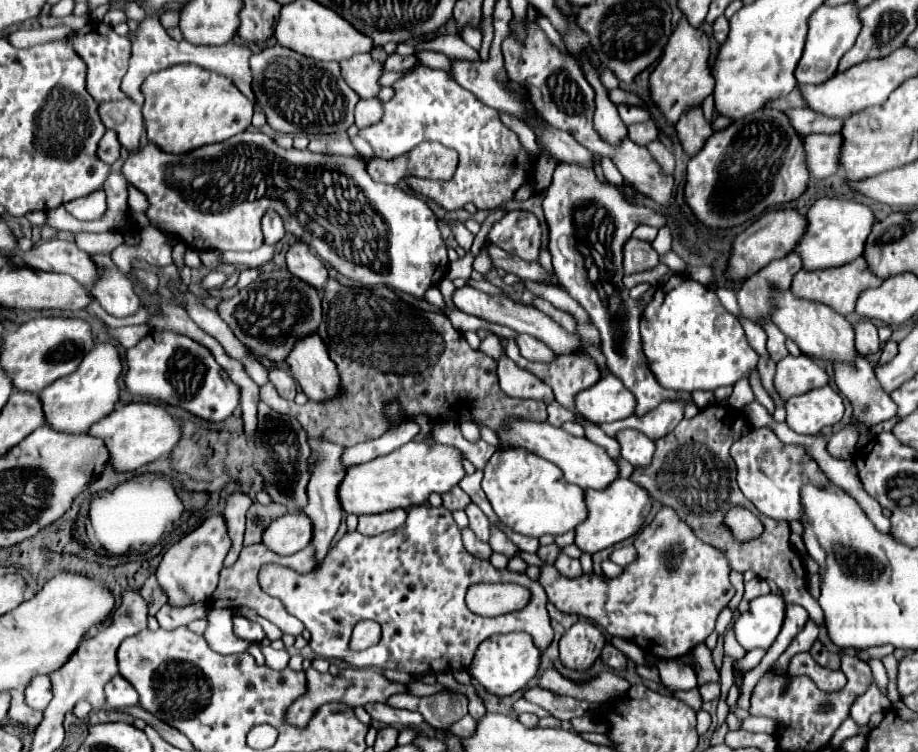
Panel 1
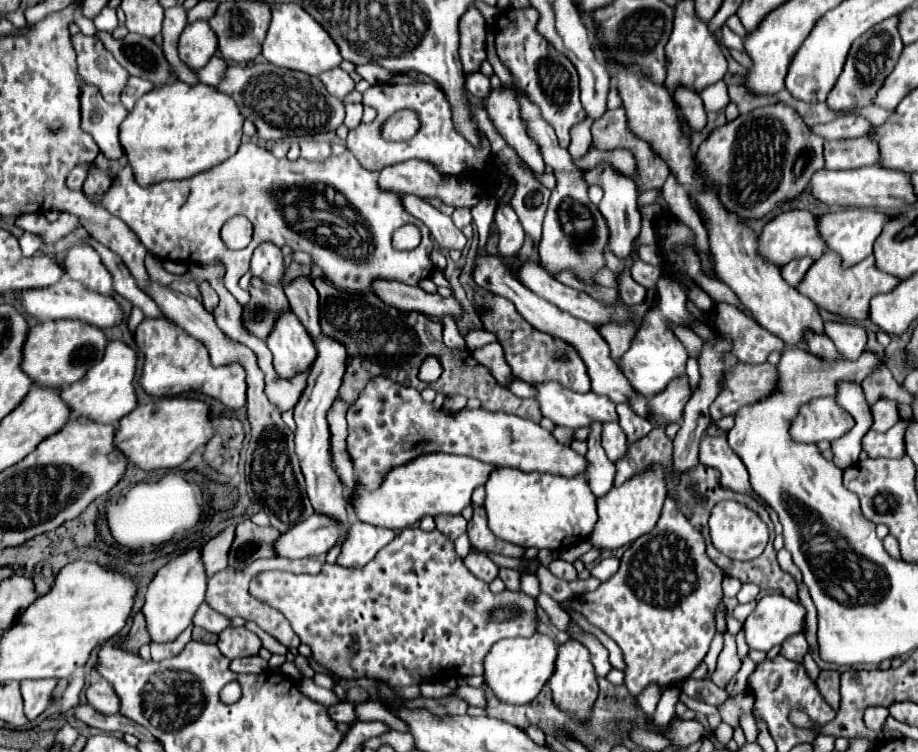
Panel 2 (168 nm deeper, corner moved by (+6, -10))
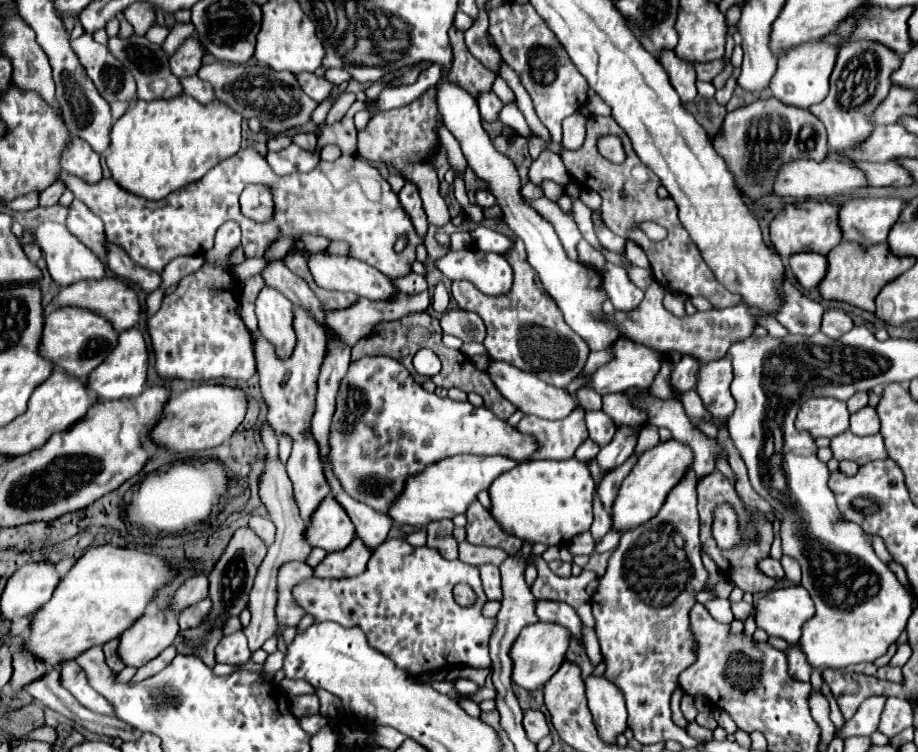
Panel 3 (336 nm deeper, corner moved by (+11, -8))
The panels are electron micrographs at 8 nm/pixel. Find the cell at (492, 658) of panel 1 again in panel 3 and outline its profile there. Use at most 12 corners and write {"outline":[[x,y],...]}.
{"outline":[[528,625],[510,657],[512,681],[540,689],[566,659],[570,631]]}

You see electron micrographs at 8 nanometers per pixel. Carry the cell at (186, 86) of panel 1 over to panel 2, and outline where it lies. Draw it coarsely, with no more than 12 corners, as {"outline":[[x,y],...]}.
{"outline":[[205,83],[145,93],[121,123],[137,183],[235,155],[243,115]]}

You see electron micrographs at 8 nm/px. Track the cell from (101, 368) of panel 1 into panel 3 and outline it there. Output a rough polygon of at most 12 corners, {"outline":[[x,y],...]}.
{"outline":[[140,329],[116,349],[88,375],[102,401],[146,387],[148,347]]}

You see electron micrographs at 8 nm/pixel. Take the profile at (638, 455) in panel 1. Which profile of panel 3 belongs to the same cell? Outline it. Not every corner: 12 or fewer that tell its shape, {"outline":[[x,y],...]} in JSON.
{"outline":[[586,411],[590,439],[600,447],[612,441],[616,427],[604,411]]}

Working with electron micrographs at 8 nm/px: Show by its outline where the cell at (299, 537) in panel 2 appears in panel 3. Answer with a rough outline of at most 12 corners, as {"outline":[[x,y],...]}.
{"outline":[[332,493],[312,515],[312,547],[346,549],[354,523]]}

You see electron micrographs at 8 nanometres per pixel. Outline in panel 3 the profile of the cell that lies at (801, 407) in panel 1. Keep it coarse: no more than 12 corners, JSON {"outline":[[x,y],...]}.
{"outline":[[812,397],[796,429],[814,439],[848,429],[848,409],[834,397]]}

